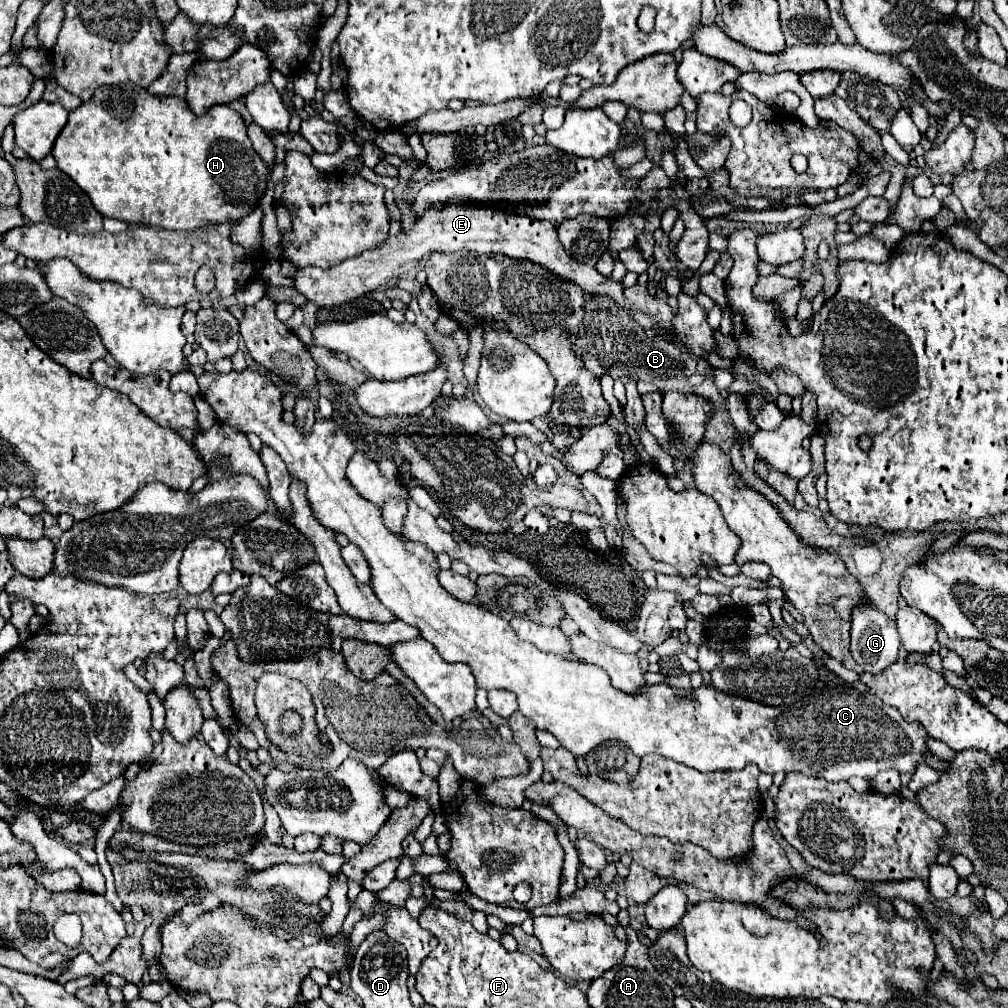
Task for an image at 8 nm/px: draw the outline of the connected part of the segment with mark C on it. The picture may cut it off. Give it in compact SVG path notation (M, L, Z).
M254 369L230 371L230 373L204 373L198 377L200 395L210 403L218 421L228 423L234 429L256 433L262 443L274 449L282 461L290 477L306 483L306 499L314 517L334 533L342 533L354 543L370 565L370 587L376 597L390 609L394 615L416 627L420 637L430 641L438 653L448 663L466 663L472 669L476 679L476 687L486 691L490 689L506 689L516 693L518 711L532 719L538 729L550 731L564 749L574 755L586 755L602 741L620 739L632 747L634 755L644 757L648 753L662 755L666 759L674 759L692 767L696 771L722 771L722 769L742 769L746 763L756 763L762 773L790 773L798 771L808 777L822 777L832 783L846 781L850 777L874 779L880 771L896 769L900 775L914 773L916 765L926 763L938 773L948 771L948 761L938 759L928 753L926 747L926 731L916 727L916 723L906 723L894 707L884 705L872 693L860 693L848 683L840 683L834 687L824 687L818 693L806 695L806 699L796 701L790 707L770 707L764 703L756 703L738 695L726 695L714 687L700 689L676 689L670 685L650 685L642 695L626 695L612 687L606 671L594 667L590 663L574 663L566 661L554 653L540 651L536 645L528 641L520 641L510 627L510 623L486 609L480 609L470 603L462 603L452 597L438 583L438 559L436 555L424 547L422 543L412 543L402 535L394 535L384 523L382 513L374 503L368 503L358 495L352 483L346 477L346 465L356 453L354 443L348 439L346 431L340 429L332 419L318 419L308 435L302 433L300 427L288 425L282 419L282 389L274 385L264 373Z

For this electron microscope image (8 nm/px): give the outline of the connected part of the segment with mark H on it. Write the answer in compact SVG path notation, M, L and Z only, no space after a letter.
M110 85L110 87L100 87L94 97L88 103L82 103L78 109L74 109L68 115L68 123L64 125L62 133L58 135L52 155L58 163L58 167L70 177L74 179L74 183L78 183L86 195L90 197L90 201L94 203L94 207L104 215L104 217L112 217L124 223L144 223L150 227L160 227L160 229L174 229L174 231L196 231L200 227L208 227L208 225L218 225L218 223L228 223L228 221L238 221L242 217L246 217L250 211L254 211L260 203L260 199L264 197L266 191L266 183L268 183L268 169L264 165L264 161L260 159L260 155L254 151L248 135L246 135L246 123L244 119L228 105L216 105L210 111L206 111L206 115L194 115L188 107L188 103L180 97L152 97L146 89L142 87L126 87L124 85Z

